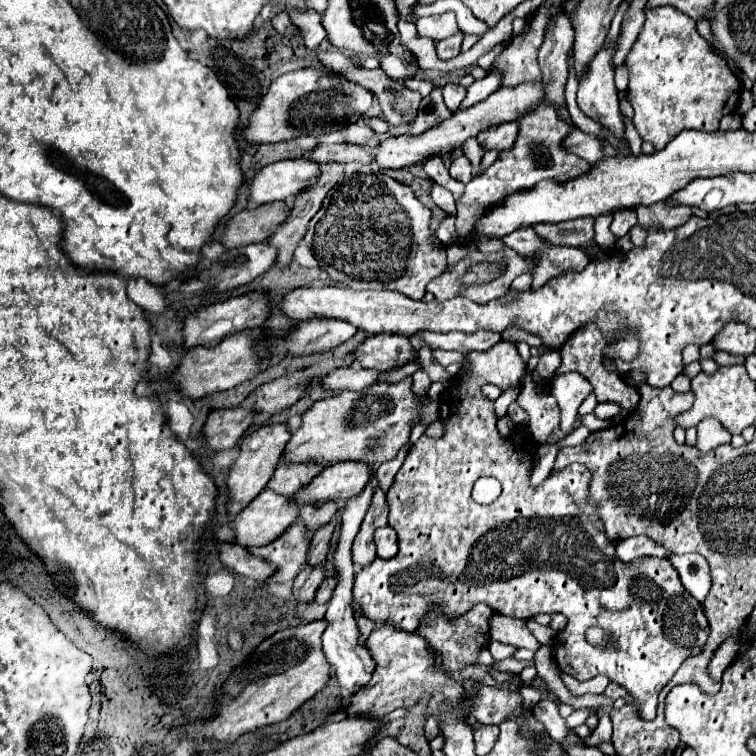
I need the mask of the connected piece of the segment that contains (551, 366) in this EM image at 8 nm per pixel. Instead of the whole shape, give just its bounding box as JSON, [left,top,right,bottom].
[534,350,560,383]

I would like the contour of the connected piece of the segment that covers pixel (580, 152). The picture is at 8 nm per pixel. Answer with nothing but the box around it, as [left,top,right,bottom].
[562,129,602,165]

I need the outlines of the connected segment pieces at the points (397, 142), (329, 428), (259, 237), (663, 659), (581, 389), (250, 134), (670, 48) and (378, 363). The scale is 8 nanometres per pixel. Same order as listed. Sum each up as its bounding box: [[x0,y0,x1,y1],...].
[[374,83,544,169],[284,377,420,467],[222,201,292,249],[354,340,708,719],[552,373,592,435],[244,67,374,143],[624,7,740,151],[356,333,418,371]]

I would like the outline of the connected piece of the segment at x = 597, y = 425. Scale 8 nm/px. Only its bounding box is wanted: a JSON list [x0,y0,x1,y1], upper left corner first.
[581,413,613,432]

